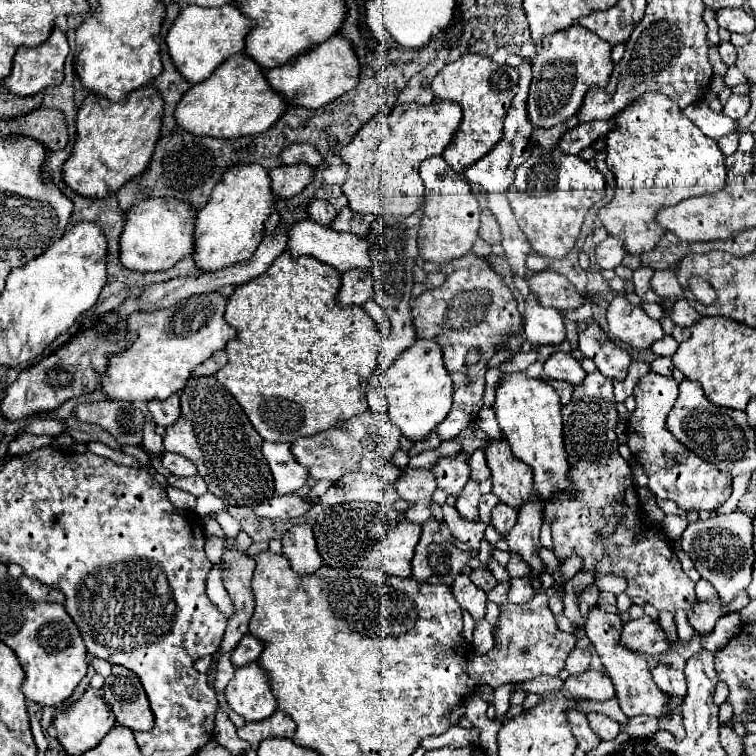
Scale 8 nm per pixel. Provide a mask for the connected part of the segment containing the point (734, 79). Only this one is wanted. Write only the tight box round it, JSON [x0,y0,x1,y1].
[724,66,747,87]

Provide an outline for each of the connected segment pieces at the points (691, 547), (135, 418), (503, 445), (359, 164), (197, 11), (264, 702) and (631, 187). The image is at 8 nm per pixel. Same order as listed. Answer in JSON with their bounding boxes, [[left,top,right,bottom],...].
[[682,511,754,605],[76,401,144,445],[486,439,532,507],[340,99,462,215],[166,5,252,85],[224,663,276,721],[598,93,726,255]]

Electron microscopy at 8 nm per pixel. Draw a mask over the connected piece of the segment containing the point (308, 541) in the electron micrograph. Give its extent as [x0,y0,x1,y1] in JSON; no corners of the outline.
[282,523,322,573]

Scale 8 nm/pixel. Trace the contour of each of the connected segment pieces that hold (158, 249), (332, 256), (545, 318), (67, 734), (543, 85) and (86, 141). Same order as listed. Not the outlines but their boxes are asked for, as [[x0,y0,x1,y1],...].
[[120,199,196,273],[288,219,372,273],[524,293,566,347],[52,689,116,755],[528,25,614,127],[62,85,162,199]]

